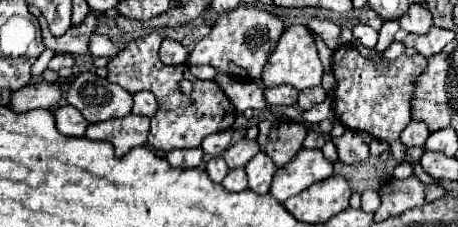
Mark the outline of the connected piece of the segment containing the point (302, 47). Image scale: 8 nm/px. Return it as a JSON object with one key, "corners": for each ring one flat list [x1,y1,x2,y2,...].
{"corners":[[291,25,281,35,281,41,279,41,277,49,271,53,269,65,265,65,263,85,265,87,291,85,297,91,303,91,307,87,321,85,321,77,323,77,323,65,321,65,321,59,319,59,319,53,317,53,317,45,315,45,313,33,305,25]]}

